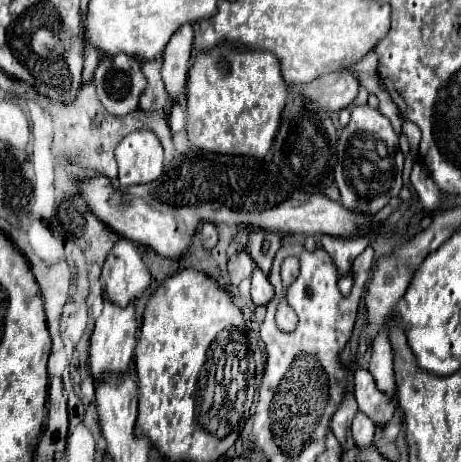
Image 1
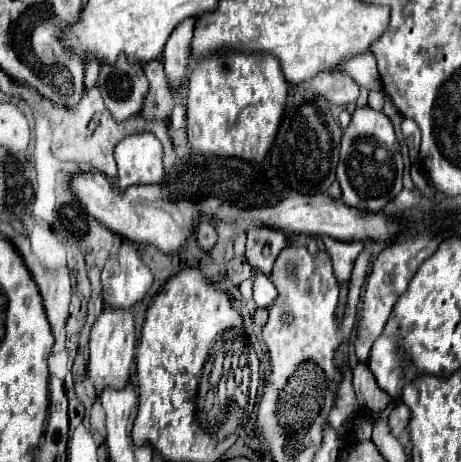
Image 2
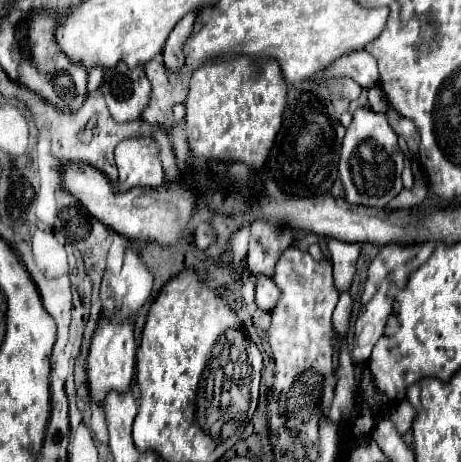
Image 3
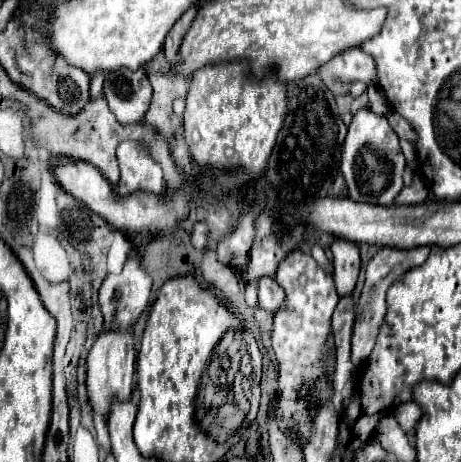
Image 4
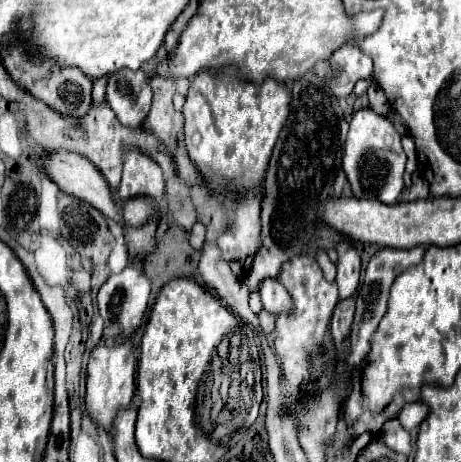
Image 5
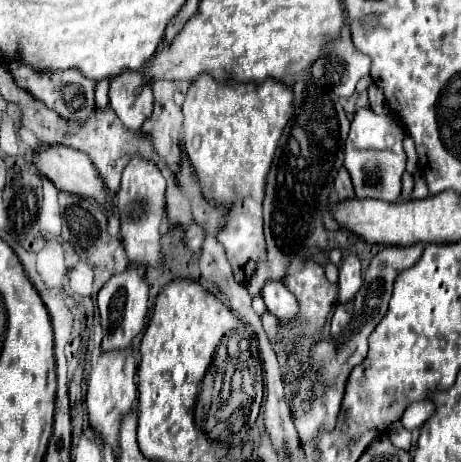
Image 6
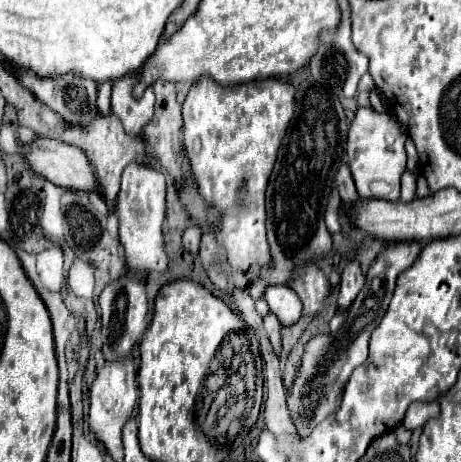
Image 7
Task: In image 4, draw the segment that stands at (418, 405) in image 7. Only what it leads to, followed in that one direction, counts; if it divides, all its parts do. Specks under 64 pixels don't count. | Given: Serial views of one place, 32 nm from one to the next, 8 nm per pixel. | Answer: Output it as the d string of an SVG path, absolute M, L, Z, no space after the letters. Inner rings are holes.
M404 402L400 404L400 408L396 408L392 412L392 416L396 418L396 422L400 424L400 428L404 432L410 432L416 424L416 420L420 418L420 408L416 408L416 404L410 404L410 402Z

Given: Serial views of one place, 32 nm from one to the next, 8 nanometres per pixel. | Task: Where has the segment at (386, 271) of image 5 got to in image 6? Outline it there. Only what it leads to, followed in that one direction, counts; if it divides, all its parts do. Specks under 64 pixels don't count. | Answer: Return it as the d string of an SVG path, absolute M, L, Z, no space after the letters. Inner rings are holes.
M414 244L410 248L400 248L400 246L394 246L394 248L386 246L386 248L382 248L372 258L372 262L370 262L370 266L366 270L364 286L360 288L360 292L354 298L352 322L348 324L344 334L338 340L334 340L334 338L318 340L312 346L312 354L310 354L310 364L308 364L306 376L300 380L296 396L294 396L292 404L290 404L300 444L304 444L304 446L310 444L320 428L328 428L328 430L334 428L336 416L340 412L340 402L342 402L344 384L348 380L348 374L352 372L354 366L362 364L366 354L368 354L368 338L374 332L376 324L384 318L384 312L388 310L392 284L394 284L396 276L402 270L414 266L420 260L422 252L424 252L422 244Z

